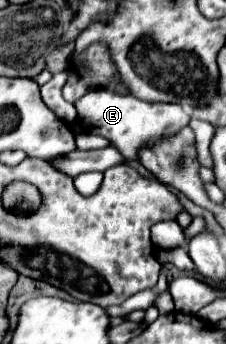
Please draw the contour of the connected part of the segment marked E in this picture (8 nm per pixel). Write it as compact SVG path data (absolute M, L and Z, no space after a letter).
M106 89L86 93L78 101L74 101L74 107L76 107L76 113L78 113L76 121L82 127L82 131L108 137L108 141L112 141L116 145L116 149L120 149L120 153L130 161L138 161L140 149L150 147L158 139L174 137L190 121L188 113L178 103L158 103L158 105L154 105L154 103L136 99L132 95L108 93Z

